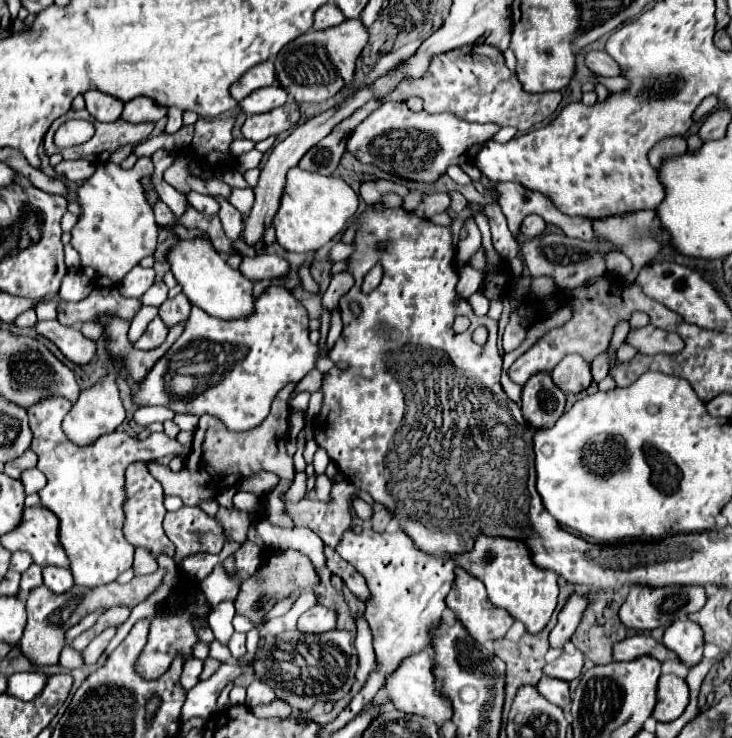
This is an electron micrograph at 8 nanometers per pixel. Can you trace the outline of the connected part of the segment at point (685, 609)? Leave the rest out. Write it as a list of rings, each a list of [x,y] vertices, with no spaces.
[[[669,585],[669,587],[631,587],[625,603],[619,609],[619,619],[625,627],[637,629],[637,631],[651,631],[661,625],[669,625],[677,619],[685,619],[689,613],[699,611],[705,605],[705,589],[703,587],[681,587],[681,585]]]

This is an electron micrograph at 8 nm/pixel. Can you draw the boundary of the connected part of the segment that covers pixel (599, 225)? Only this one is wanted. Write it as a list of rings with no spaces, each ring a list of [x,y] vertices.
[[[637,211],[635,215],[615,215],[593,221],[595,237],[613,243],[613,247],[617,247],[633,261],[632,271],[619,280],[625,287],[634,284],[641,267],[649,259],[653,259],[661,249],[659,243],[649,235],[653,223],[655,223],[653,211]]]

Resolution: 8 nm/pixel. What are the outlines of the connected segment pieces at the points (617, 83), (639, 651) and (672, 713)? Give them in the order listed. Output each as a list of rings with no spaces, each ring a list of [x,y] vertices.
[[[593,75],[599,83],[603,83],[609,91],[621,91],[627,87],[627,81],[621,77],[601,77],[601,75]]]
[[[633,635],[627,637],[623,641],[617,641],[613,645],[613,659],[615,661],[631,661],[639,655],[653,655],[655,659],[659,659],[661,663],[669,657],[675,659],[675,655],[661,643],[657,643],[651,635]]]
[[[661,675],[659,677],[659,691],[657,691],[657,705],[651,713],[657,721],[675,721],[689,703],[689,687],[685,679],[677,675]]]

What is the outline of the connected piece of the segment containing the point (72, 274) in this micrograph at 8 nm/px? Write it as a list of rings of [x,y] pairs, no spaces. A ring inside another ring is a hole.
[[[69,271],[63,277],[59,297],[63,301],[81,301],[91,293],[91,289],[93,289],[93,285],[87,283],[87,275],[83,271]]]

